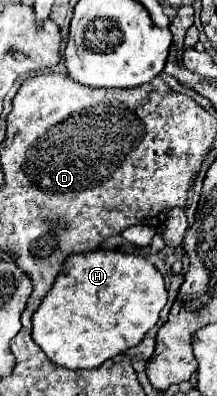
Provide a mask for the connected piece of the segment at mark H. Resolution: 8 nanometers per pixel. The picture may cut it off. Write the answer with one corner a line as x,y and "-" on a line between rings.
93,250
87,254
73,254
59,272
53,288
43,298
33,314
35,344
63,368
95,368
105,360
137,346
145,334
157,324
159,312
167,302
167,290
161,272
145,258
113,250

